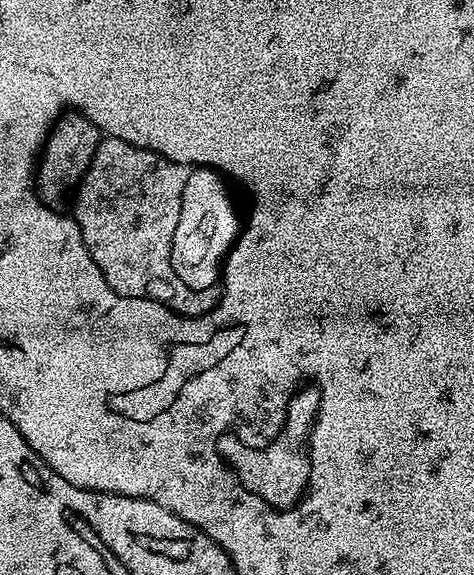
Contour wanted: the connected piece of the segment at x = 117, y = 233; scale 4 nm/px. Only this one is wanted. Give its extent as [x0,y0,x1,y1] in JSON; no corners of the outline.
[71,136,214,318]

